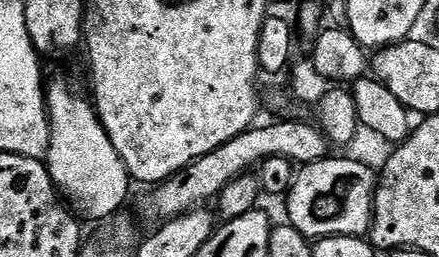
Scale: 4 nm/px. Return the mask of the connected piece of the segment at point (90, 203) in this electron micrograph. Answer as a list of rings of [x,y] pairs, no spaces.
[[[61,78],[48,83],[46,108],[49,114],[49,146],[45,161],[53,184],[78,219],[114,217],[129,194],[131,177],[106,134],[94,105],[86,97],[74,94],[70,84]]]

